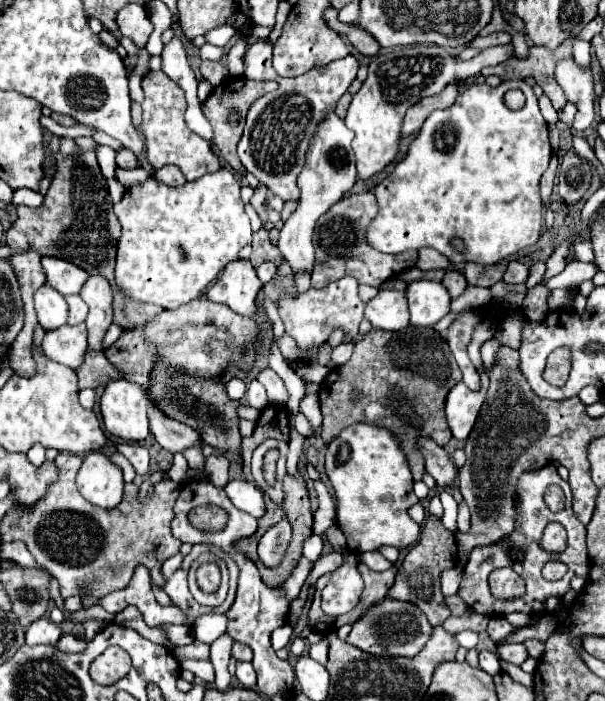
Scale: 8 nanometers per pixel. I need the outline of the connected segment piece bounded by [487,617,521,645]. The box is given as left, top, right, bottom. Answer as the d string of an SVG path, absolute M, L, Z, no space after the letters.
M493 617L491 621L489 621L489 627L487 627L487 633L489 633L489 637L497 643L497 645L501 645L511 633L515 633L515 631L519 631L521 627L513 627L505 617Z

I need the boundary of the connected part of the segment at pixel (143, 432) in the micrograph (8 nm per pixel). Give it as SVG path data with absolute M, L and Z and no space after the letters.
M127 379L111 381L101 397L105 429L125 441L143 441L149 435L147 405L141 385Z

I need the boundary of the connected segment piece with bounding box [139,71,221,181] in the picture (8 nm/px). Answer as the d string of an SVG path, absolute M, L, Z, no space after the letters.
M149 71L143 77L141 87L145 93L145 101L143 101L143 121L141 121L139 131L145 139L147 163L155 171L169 163L177 165L183 171L183 175L187 177L187 181L195 181L195 179L203 177L205 173L217 171L221 167L219 157L213 153L213 149L209 147L209 143L205 139L191 133L185 125L183 113L187 109L187 101L185 101L185 93L181 91L181 87L177 87L177 83L171 81L163 71Z

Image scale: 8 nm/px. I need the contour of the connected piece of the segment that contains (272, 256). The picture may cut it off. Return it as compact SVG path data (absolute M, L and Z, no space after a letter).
M259 229L257 233L253 233L251 247L253 247L253 251L251 251L249 261L251 261L253 267L257 267L263 261L273 261L275 265L281 265L283 255L281 255L281 251L275 245L271 245L269 233L265 229Z

